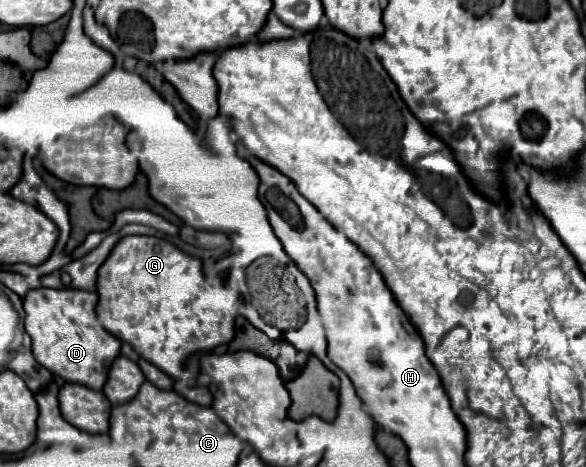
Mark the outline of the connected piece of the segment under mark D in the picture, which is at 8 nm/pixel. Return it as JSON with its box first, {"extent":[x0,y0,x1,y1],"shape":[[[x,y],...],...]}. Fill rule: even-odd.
{"extent":[24,289,120,391],"shape":[[[36,289],[24,297],[26,333],[32,337],[36,361],[66,383],[78,383],[100,391],[108,379],[112,361],[120,353],[120,341],[104,331],[96,317],[96,293]]]}

